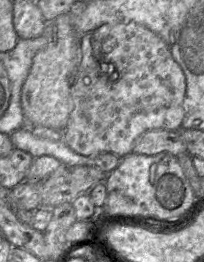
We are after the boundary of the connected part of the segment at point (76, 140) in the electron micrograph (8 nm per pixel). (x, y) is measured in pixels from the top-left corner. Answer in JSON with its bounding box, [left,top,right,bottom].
[63,23,185,158]

